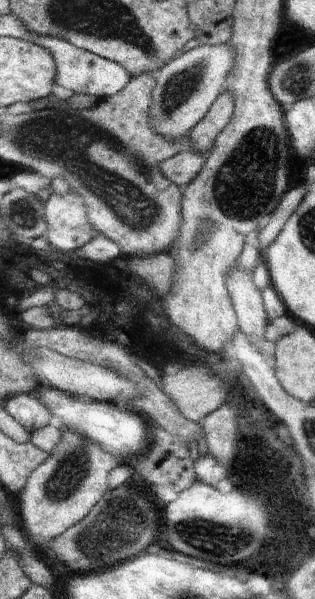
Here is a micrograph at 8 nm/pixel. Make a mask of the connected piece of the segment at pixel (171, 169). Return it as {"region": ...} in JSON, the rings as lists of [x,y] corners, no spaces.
{"region":[[[184,150],[157,164],[159,172],[175,186],[184,188],[200,173],[205,156],[193,150]]]}

